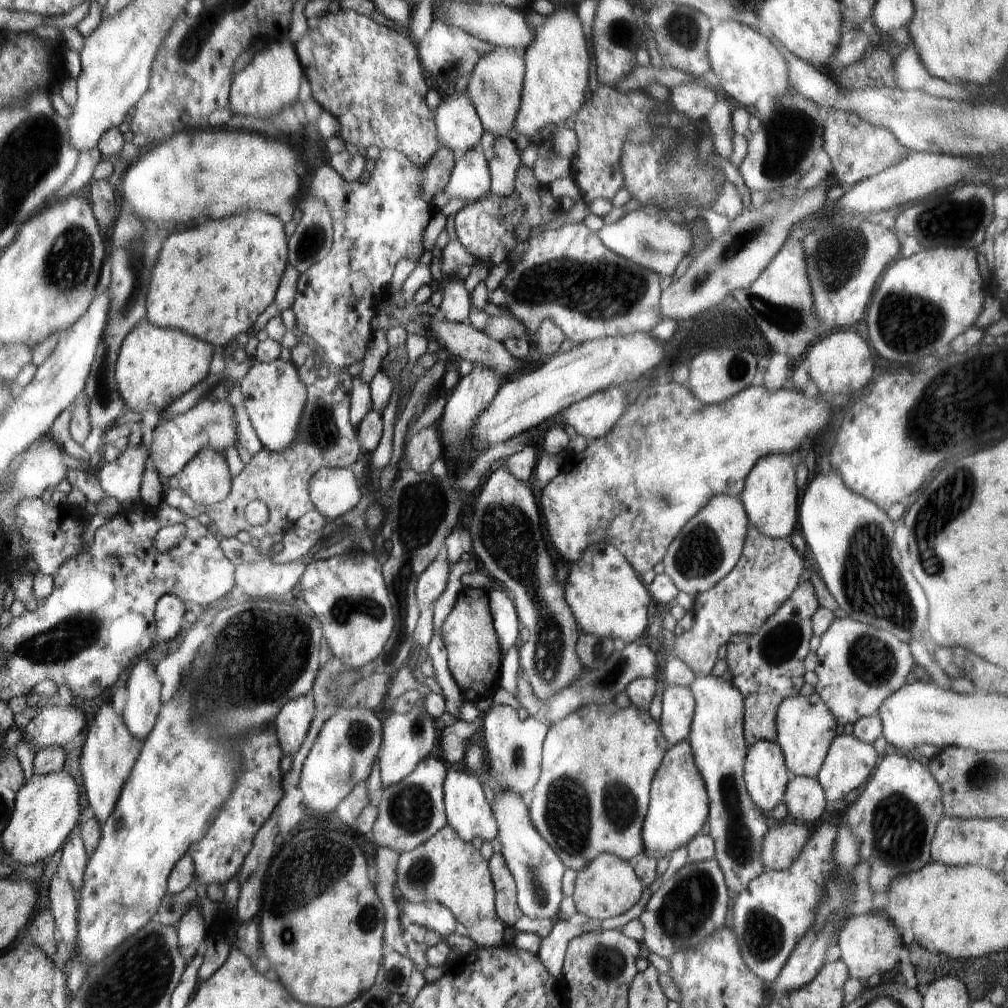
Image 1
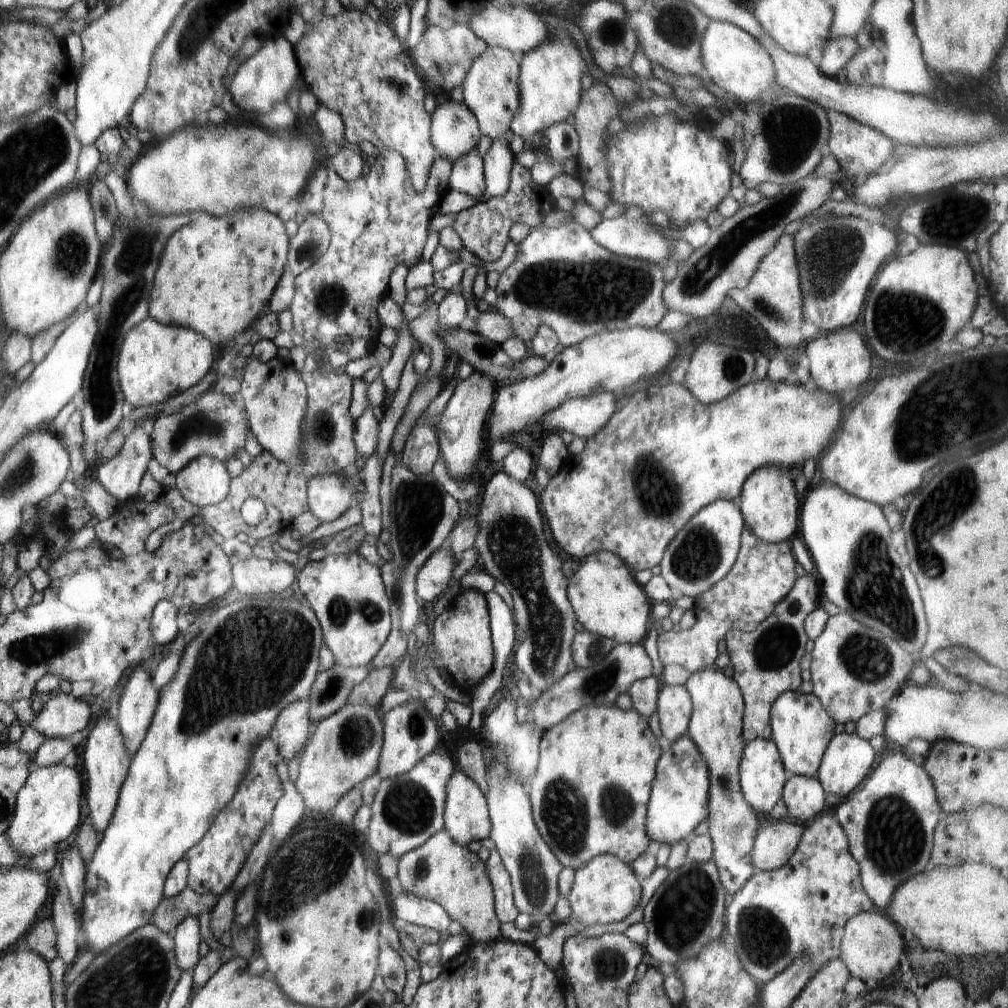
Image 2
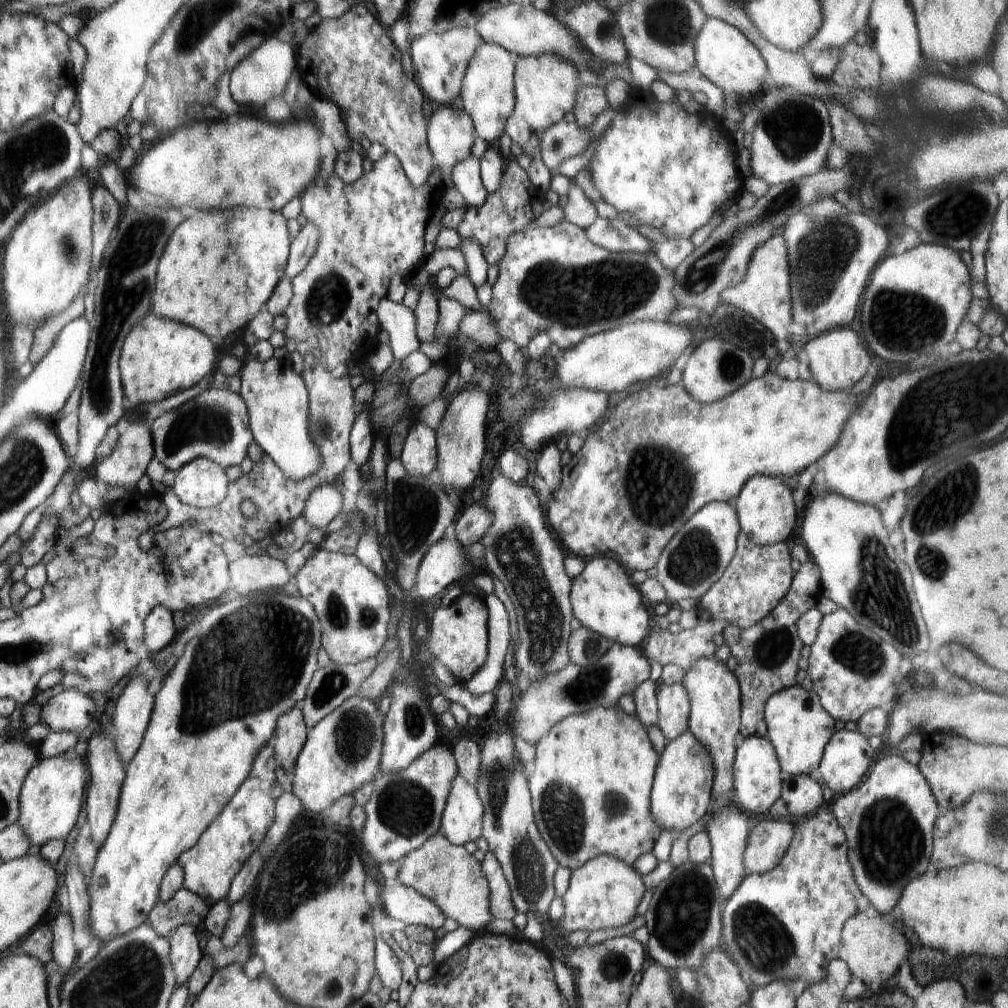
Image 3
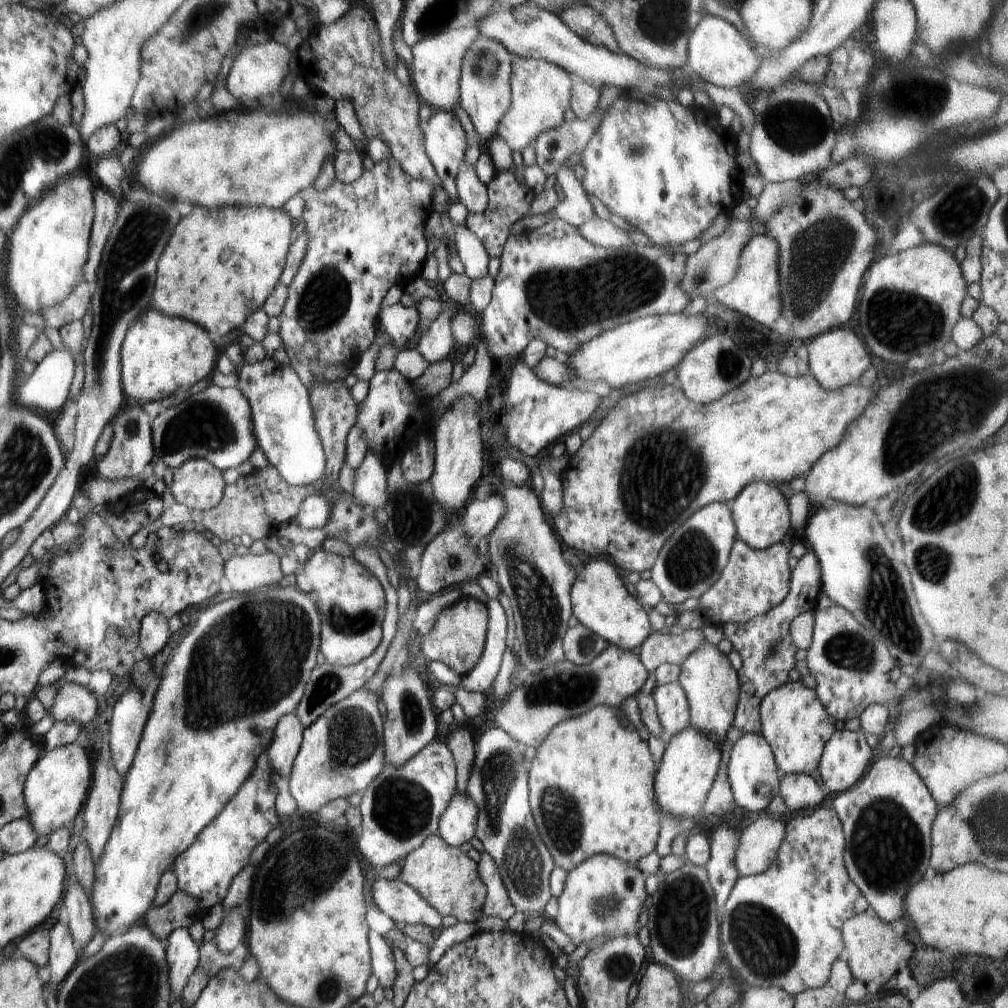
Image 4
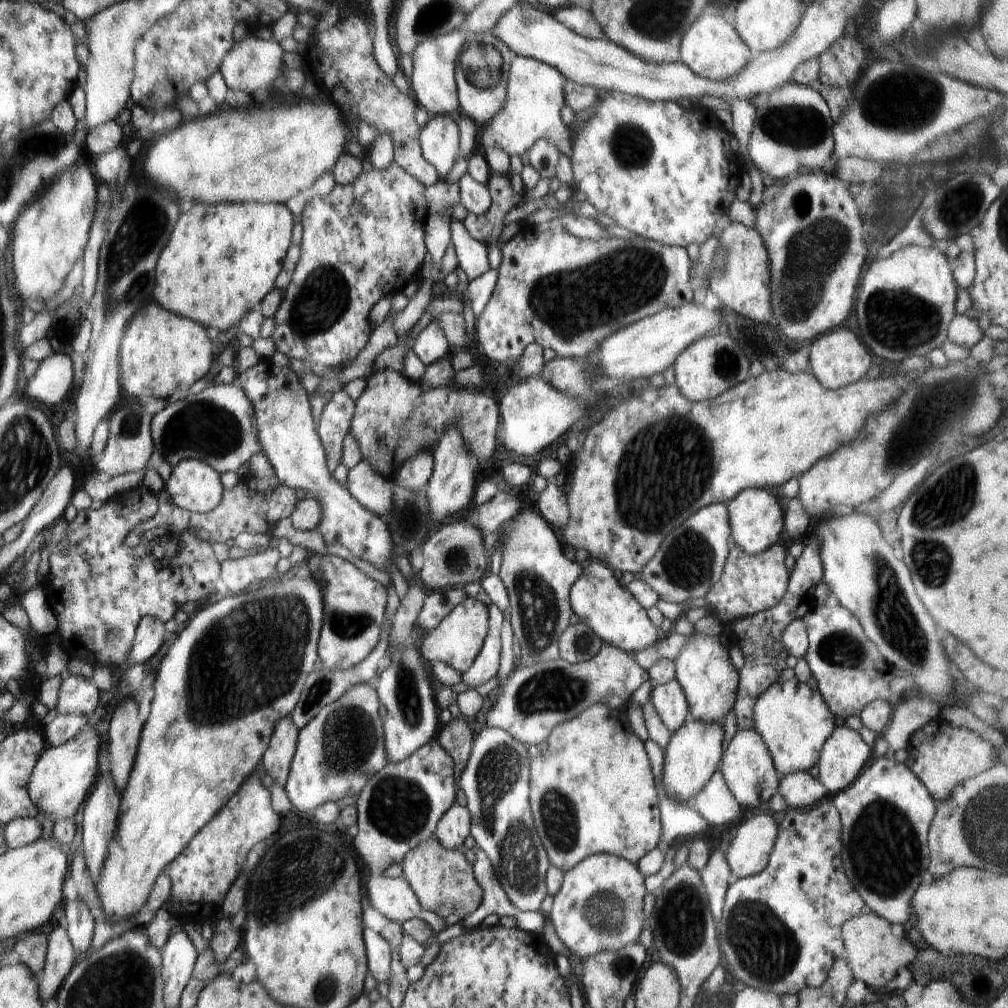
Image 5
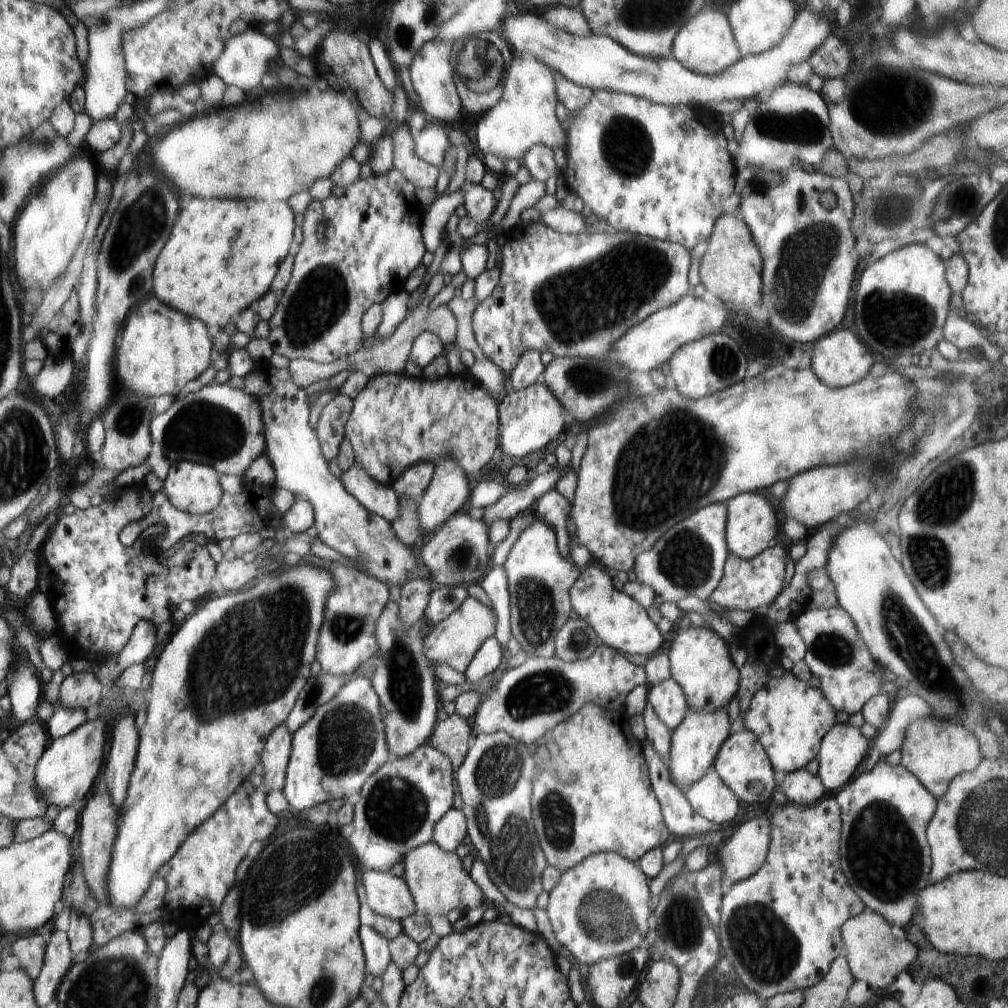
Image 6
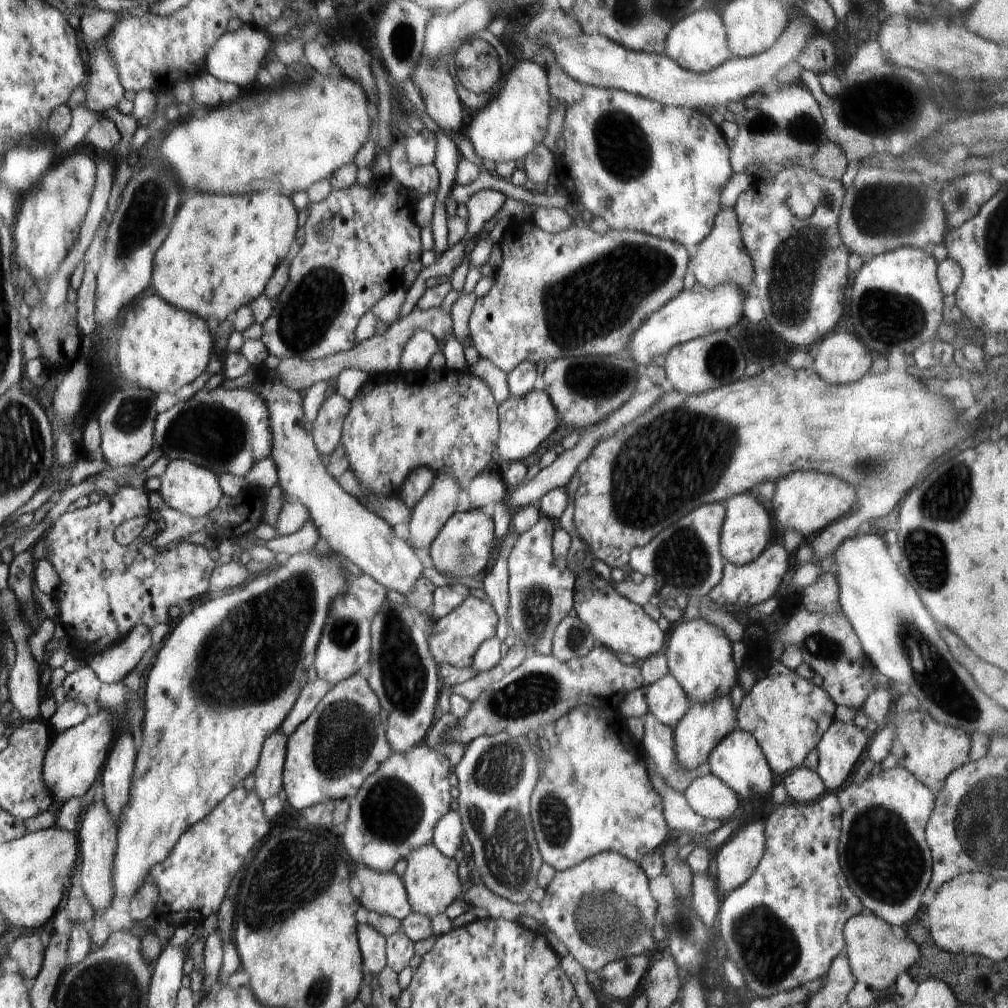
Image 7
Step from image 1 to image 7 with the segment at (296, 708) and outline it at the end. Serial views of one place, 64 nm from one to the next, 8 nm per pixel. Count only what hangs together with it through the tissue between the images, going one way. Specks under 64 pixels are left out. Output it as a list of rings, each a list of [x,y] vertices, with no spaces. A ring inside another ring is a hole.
[[[279,729],[264,741],[257,767],[253,770],[255,792],[265,801],[283,790],[284,762],[288,736]]]

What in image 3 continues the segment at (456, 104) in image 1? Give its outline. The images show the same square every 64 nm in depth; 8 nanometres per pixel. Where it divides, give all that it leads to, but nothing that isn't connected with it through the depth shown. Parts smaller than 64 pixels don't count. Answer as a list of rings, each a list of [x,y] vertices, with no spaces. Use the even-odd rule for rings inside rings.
[[[452,104],[444,107],[435,106],[431,116],[426,119],[426,130],[428,148],[432,152],[435,168],[438,168],[438,172],[442,176],[445,190],[454,190],[452,170],[454,170],[454,166],[458,162],[462,162],[462,160],[466,160],[468,156],[471,156],[473,136],[477,136],[474,122],[464,108],[463,110],[458,110]]]

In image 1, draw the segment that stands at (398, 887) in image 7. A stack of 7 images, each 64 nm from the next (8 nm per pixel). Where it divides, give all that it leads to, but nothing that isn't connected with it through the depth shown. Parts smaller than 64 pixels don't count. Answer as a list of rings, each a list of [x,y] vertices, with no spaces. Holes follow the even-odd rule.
[[[406,899],[399,900],[403,914],[410,922],[434,930],[444,940],[456,929],[457,920],[454,914],[441,904],[426,902],[426,904],[410,904]]]

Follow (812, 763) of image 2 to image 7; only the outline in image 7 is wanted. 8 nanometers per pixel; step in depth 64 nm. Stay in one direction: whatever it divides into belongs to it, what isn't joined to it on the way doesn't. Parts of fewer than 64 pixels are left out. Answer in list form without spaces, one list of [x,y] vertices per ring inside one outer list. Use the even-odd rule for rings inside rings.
[[[779,660],[766,668],[766,676],[759,677],[752,690],[743,697],[736,713],[738,726],[750,732],[758,742],[774,774],[786,774],[800,768],[825,730],[835,720],[836,705],[824,687],[818,687],[811,680],[800,678],[798,673],[786,667]]]

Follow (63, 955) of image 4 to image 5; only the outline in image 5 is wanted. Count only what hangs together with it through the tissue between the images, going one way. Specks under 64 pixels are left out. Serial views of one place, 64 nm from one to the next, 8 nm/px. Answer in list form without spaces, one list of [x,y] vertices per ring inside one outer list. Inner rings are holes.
[[[58,926],[48,935],[46,960],[40,972],[42,1002],[53,998],[64,984],[74,966],[74,950],[70,942],[68,930]]]

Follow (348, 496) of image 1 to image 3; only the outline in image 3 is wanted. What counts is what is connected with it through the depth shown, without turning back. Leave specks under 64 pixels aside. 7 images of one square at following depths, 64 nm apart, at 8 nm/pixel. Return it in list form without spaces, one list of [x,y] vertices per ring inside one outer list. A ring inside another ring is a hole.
[[[339,483],[322,484],[312,490],[302,512],[310,526],[326,528],[342,512],[342,490]]]

